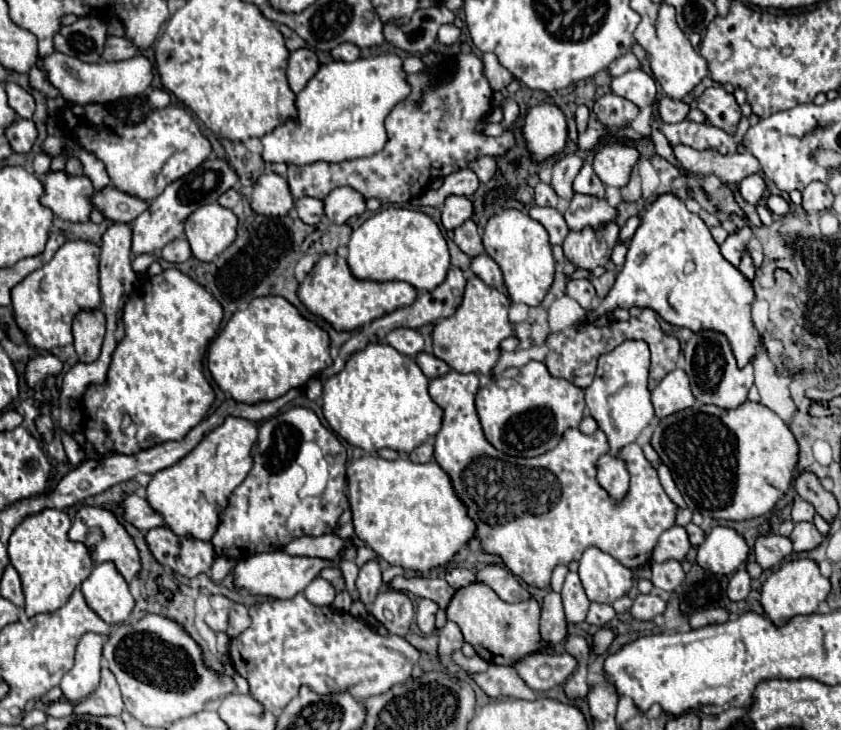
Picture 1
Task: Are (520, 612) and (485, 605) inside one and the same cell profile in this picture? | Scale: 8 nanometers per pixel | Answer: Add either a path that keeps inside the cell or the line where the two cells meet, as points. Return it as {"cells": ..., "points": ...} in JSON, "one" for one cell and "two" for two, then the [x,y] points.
{"cells":"one","points":[[504,609]]}

